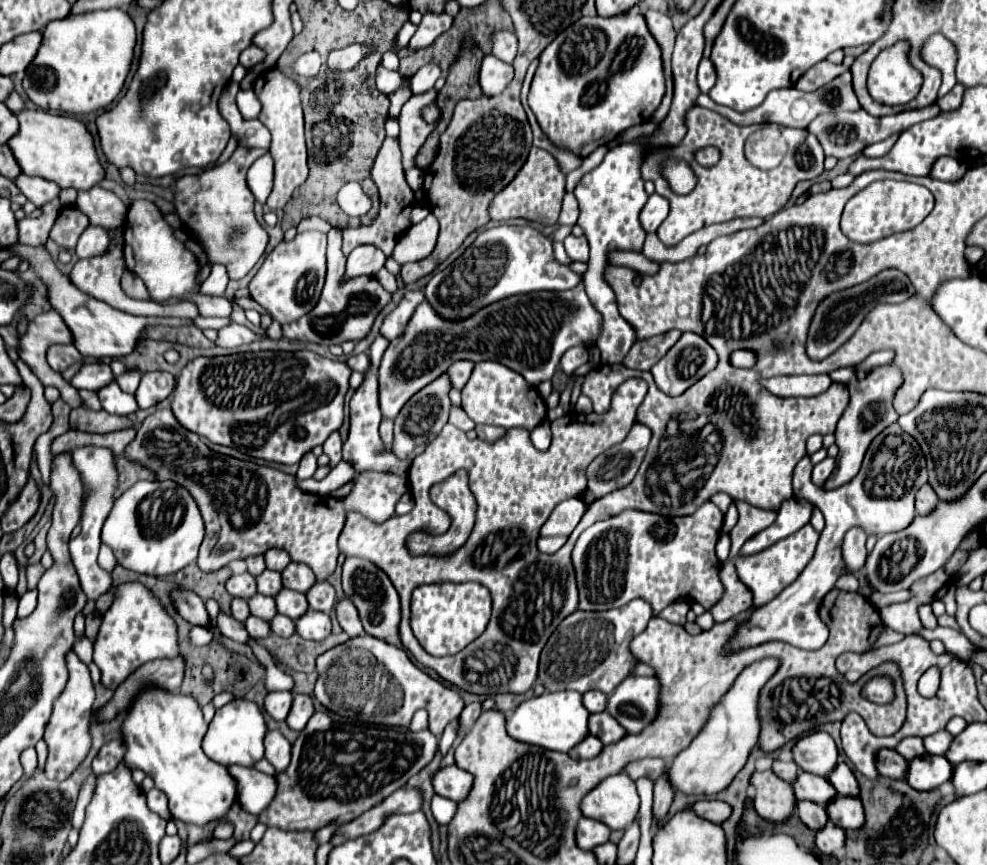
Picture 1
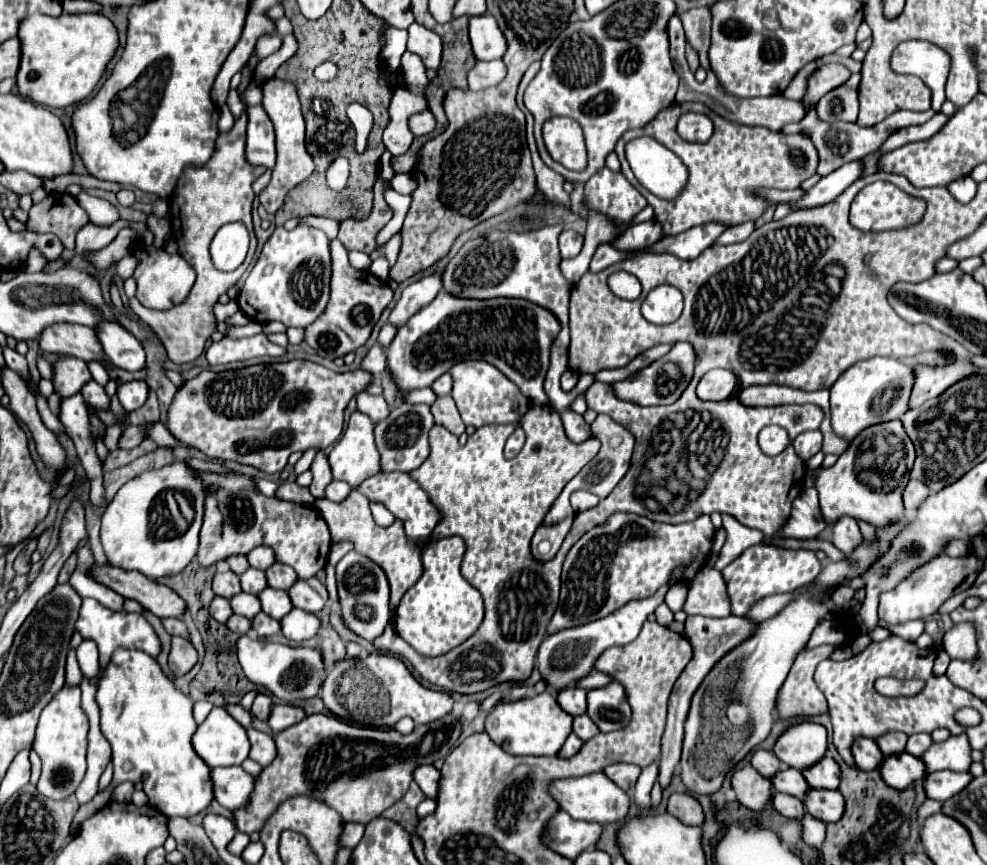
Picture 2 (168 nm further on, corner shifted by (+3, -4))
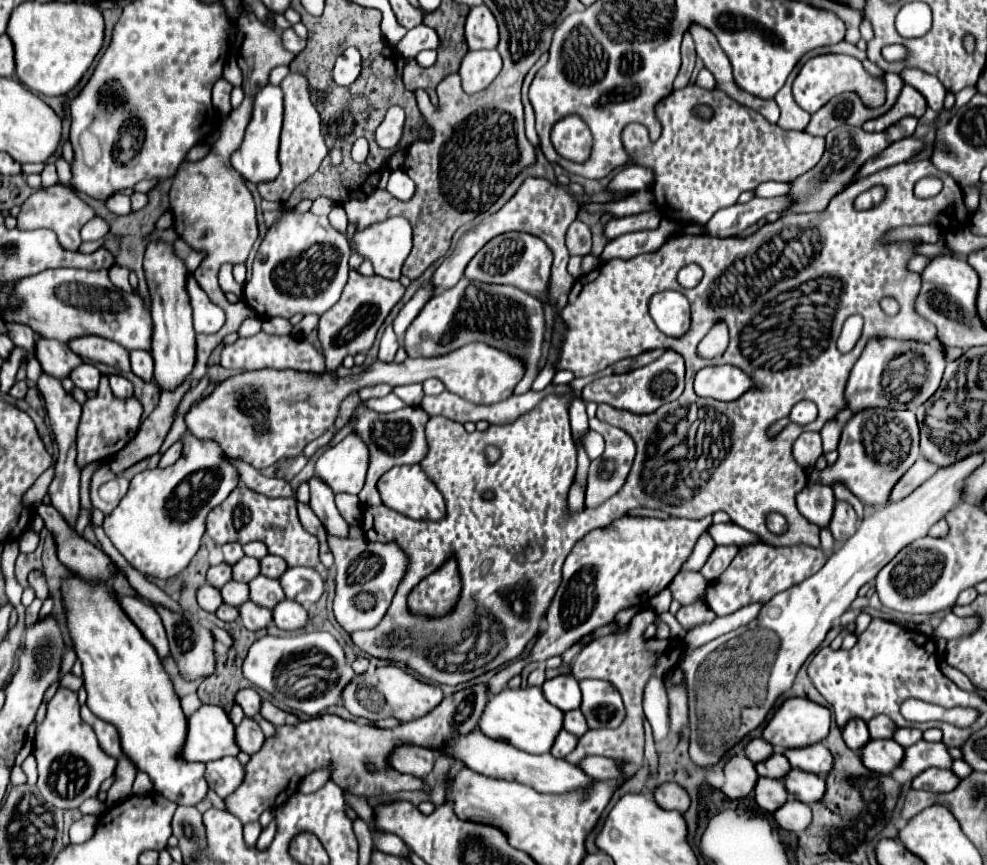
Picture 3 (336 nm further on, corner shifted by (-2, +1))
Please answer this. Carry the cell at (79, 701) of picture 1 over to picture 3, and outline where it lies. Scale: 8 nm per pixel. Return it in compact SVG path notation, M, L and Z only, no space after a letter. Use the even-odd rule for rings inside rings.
M57 689L55 697L47 703L47 713L37 727L31 753L37 759L39 769L37 789L45 801L59 809L73 809L85 799L95 797L101 783L113 775L117 765L117 759L99 747L93 729L79 717L77 693L71 689Z

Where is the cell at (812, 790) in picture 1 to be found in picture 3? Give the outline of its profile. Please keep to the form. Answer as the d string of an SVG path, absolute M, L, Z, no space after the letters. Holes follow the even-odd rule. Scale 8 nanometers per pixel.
M775 751L769 759L755 763L755 771L761 777L771 777L771 779L783 779L783 773L787 773L787 769L791 769L787 757L781 755L781 751Z

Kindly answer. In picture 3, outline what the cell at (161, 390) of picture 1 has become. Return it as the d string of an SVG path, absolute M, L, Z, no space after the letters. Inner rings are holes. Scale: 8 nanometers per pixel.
M111 373L107 377L109 377L109 387L111 387L111 391L113 391L115 397L129 397L129 395L133 395L131 381L127 381L125 377L115 375L115 373Z

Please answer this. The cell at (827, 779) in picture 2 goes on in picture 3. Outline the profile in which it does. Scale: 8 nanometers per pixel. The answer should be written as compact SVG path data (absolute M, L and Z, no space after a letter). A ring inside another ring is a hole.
M813 743L799 749L785 749L783 755L795 769L807 769L809 773L817 775L827 773L827 769L831 769L831 753L821 743Z

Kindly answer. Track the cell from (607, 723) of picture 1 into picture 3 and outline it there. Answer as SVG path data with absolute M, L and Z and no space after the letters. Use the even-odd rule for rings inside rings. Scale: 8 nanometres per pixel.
M579 709L575 711L567 711L563 715L563 729L573 733L575 737L581 737L587 731L587 721L583 719L583 715L579 713Z

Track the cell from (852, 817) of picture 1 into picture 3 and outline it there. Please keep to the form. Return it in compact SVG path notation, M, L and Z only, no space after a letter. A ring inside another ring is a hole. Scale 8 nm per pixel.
M791 769L785 779L785 789L787 793L791 793L795 799L811 805L815 801L819 801L819 797L823 797L823 789L825 789L825 781L815 775L815 773L805 773L801 769Z

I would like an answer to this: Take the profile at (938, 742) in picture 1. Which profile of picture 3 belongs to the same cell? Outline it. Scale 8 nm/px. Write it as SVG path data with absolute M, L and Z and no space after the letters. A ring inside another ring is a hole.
M899 727L895 733L893 733L893 739L901 745L901 747L907 747L907 745L913 745L915 741L921 739L921 731L919 729L903 729Z

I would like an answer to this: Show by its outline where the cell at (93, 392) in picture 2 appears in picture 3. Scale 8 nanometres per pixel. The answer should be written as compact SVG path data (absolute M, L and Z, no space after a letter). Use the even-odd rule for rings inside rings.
M83 363L83 365L75 367L69 377L75 383L75 387L79 387L83 391L89 391L89 389L97 389L99 387L101 371L91 363Z

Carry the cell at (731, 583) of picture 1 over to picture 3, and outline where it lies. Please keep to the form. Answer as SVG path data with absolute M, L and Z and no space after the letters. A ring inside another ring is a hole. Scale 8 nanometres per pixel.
M681 571L669 585L673 599L681 605L689 605L695 601L703 601L703 589L707 587L707 579L697 571Z

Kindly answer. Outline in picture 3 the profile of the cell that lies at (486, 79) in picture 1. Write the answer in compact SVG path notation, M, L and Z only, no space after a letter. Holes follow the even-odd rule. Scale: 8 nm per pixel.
M479 49L479 51L467 51L461 59L459 75L463 91L473 95L491 85L491 81L501 71L501 55L497 49Z

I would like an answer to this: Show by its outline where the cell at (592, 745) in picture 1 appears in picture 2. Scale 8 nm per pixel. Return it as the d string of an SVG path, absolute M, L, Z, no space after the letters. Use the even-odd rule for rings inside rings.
M570 734L568 740L566 740L566 744L562 746L562 750L558 752L558 756L560 756L560 758L570 758L570 756L578 754L578 750L582 748L582 744L584 744L584 742L582 742L576 734Z

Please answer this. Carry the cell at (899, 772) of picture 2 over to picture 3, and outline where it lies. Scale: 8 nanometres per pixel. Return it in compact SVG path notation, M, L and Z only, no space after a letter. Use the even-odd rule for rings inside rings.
M871 739L861 747L859 757L867 769L875 773L891 773L903 759L903 753L903 747L899 747L893 739Z

